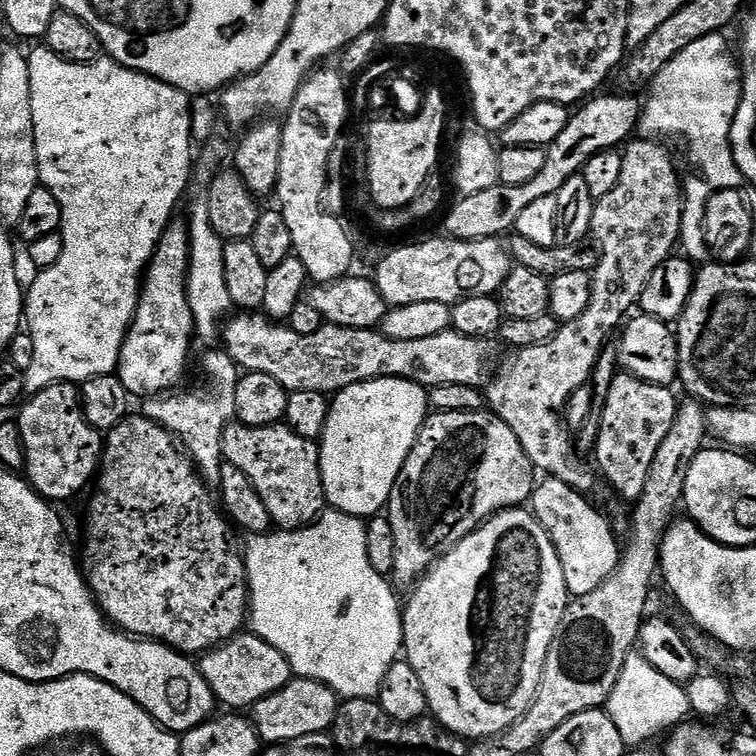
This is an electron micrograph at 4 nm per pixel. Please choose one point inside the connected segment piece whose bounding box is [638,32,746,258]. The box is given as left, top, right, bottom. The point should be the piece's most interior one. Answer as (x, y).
(696, 96)

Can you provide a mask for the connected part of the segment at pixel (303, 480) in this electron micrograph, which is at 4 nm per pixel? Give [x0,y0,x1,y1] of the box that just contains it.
[222,422,325,529]

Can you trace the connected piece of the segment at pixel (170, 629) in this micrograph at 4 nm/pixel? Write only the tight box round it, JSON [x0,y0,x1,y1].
[82,414,248,654]

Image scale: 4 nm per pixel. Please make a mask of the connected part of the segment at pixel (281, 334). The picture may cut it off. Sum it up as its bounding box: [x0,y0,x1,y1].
[222,310,498,394]

